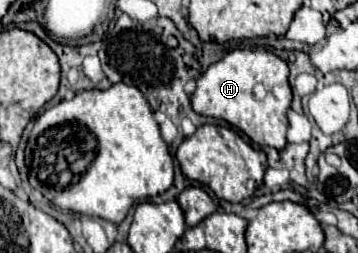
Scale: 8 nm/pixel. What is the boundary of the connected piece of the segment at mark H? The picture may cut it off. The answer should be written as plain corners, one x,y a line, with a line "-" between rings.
232,50
218,62
210,64
196,80
196,90
190,96
194,112
226,120
234,128
240,128
252,142
260,146
274,146
282,150
286,146
286,112
292,102
292,90
288,84
288,66
282,58
268,50

